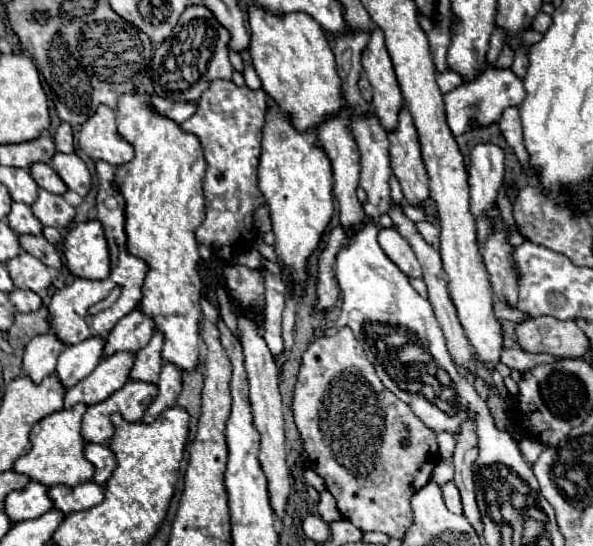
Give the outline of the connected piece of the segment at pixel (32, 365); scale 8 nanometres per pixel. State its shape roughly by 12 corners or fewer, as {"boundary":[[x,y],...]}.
{"boundary":[[55,335],[33,337],[23,355],[23,371],[35,383],[55,373],[67,345]]}

